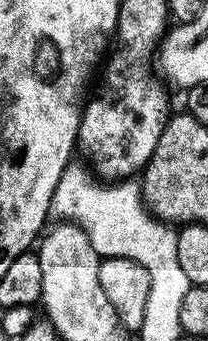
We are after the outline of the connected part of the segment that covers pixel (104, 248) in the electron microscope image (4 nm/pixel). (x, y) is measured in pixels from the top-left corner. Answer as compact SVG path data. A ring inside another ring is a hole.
M71 164L60 175L50 200L50 213L85 231L99 258L127 257L145 267L150 281L156 281L156 277L162 275L172 285L184 285L187 293L192 286L178 262L178 233L169 224L150 216L140 198L139 186L134 183L114 183L109 187L102 183L96 185L90 181L91 174L79 165Z

